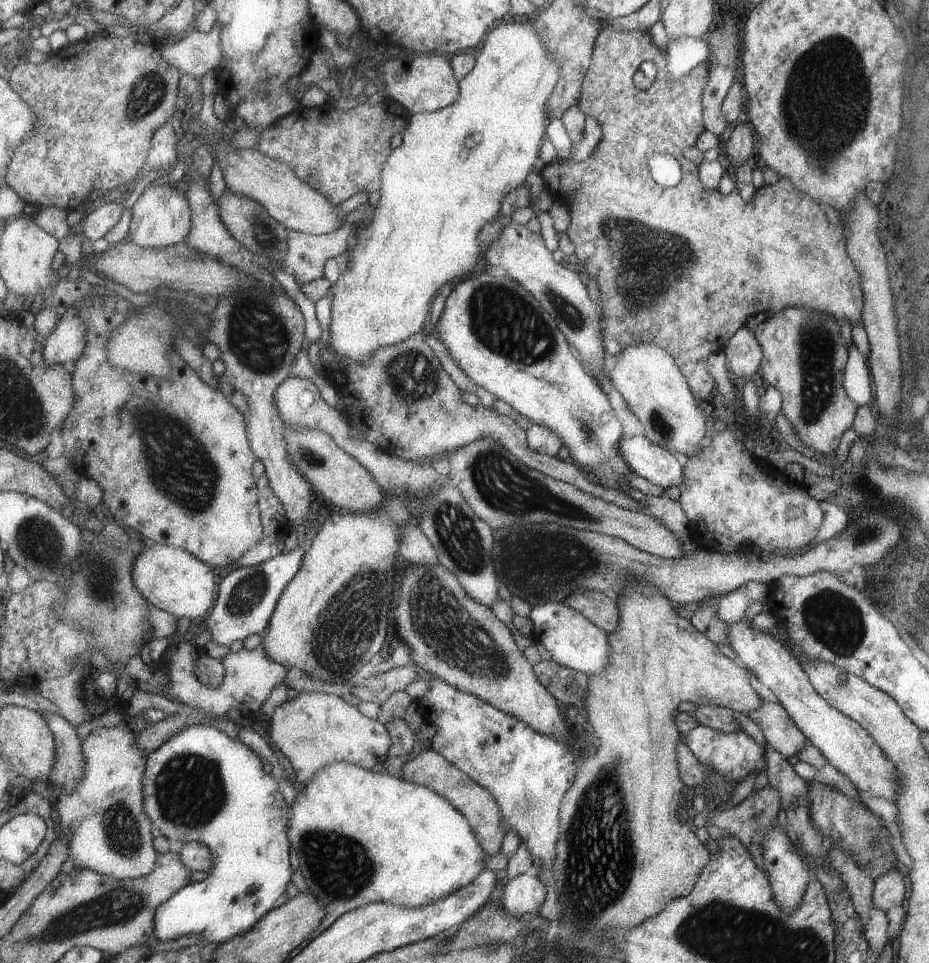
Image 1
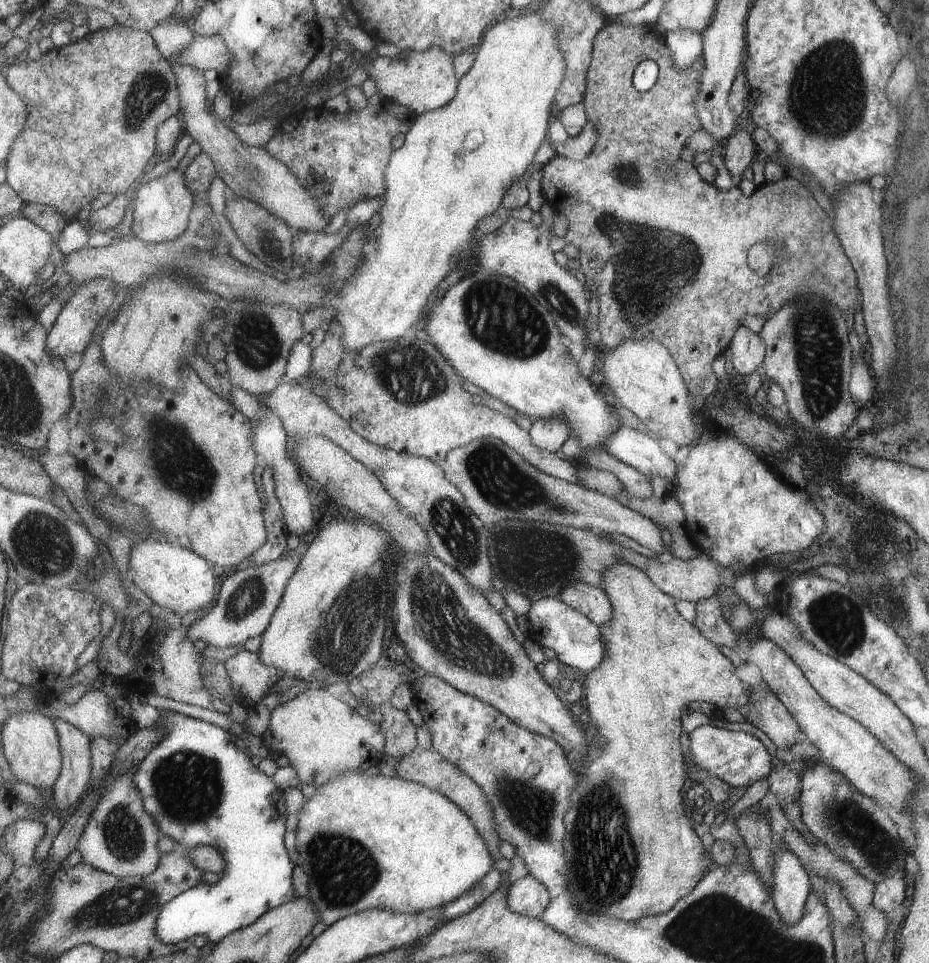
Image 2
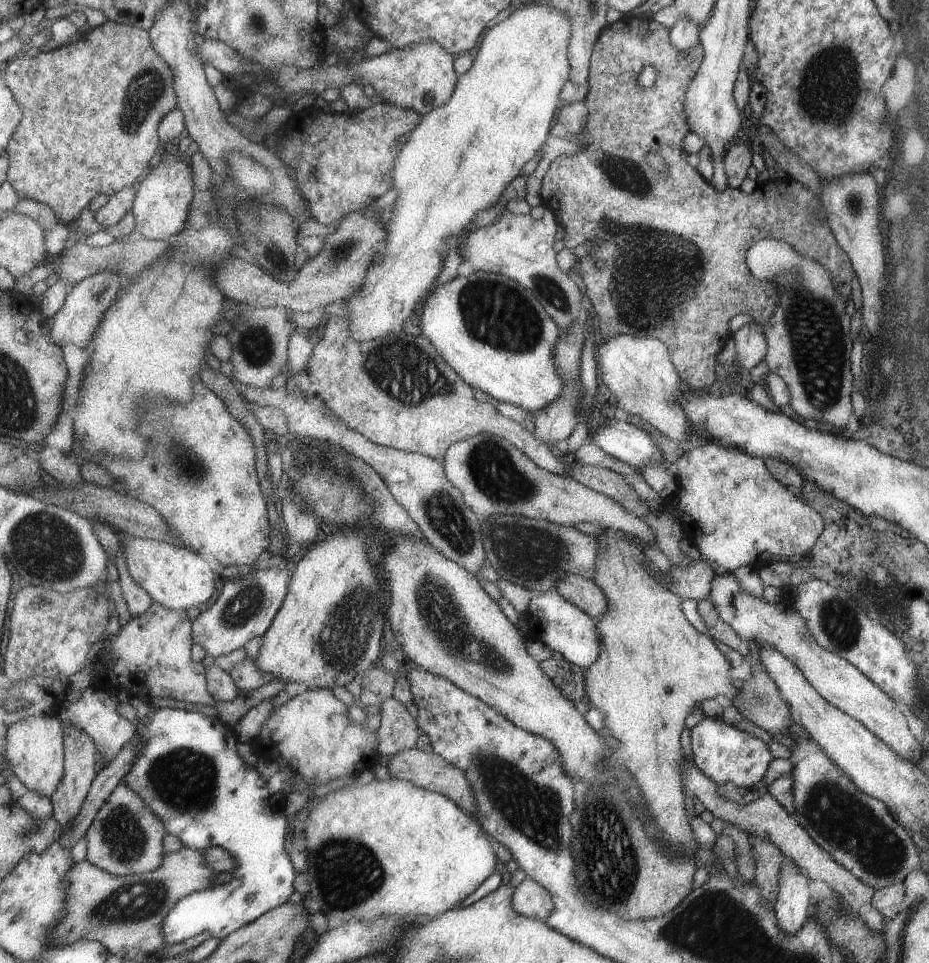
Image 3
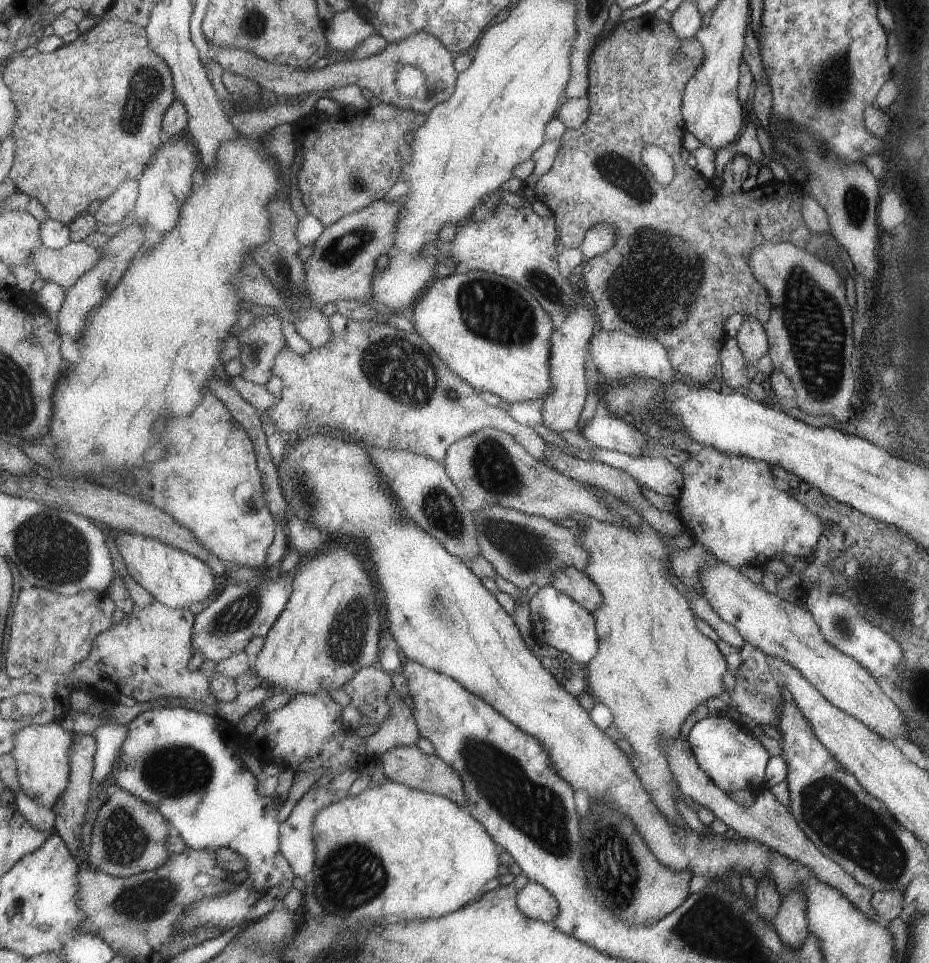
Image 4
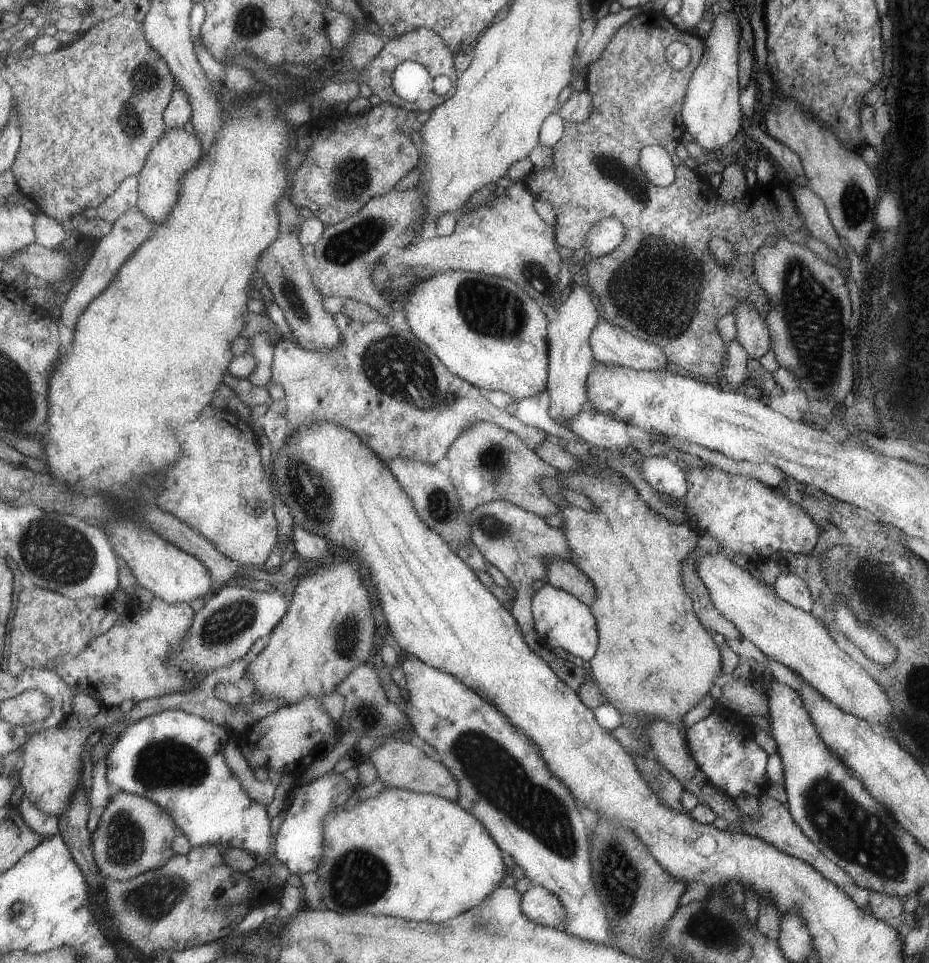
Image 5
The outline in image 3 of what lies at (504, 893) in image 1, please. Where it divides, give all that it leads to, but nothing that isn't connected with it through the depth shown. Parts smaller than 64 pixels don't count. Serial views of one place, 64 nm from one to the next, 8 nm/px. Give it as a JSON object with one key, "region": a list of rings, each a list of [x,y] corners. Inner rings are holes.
{"region":[[[527,878],[521,886],[517,886],[513,904],[519,914],[537,920],[547,920],[555,910],[553,894],[541,882],[531,878]]]}

